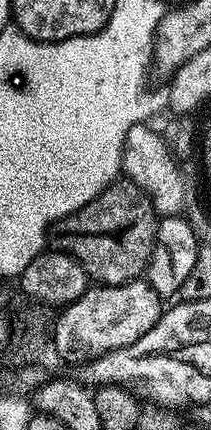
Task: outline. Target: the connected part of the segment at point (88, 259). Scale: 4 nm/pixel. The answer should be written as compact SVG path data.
M134 189L130 193L131 195L112 195L113 193L103 192L84 206L86 217L90 217L90 211L96 211L96 217L100 219L98 227L104 227L104 235L110 235L112 239L92 239L90 243L90 235L72 237L72 233L80 233L80 223L58 221L52 227L53 248L59 253L67 253L69 257L77 259L80 267L84 267L84 271L90 276L91 282L99 285L123 285L129 281L137 281L145 274L160 218L145 192Z

